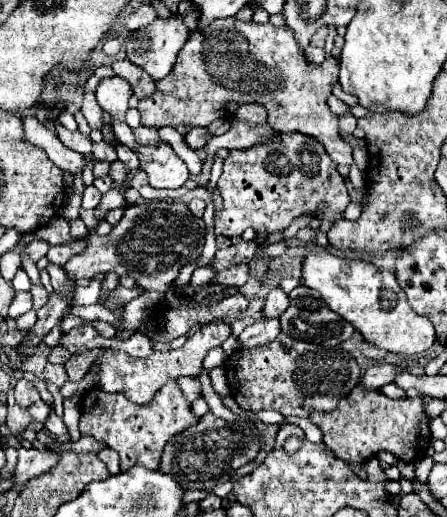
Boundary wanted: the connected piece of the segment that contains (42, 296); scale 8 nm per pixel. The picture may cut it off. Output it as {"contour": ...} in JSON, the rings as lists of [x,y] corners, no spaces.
{"contour":[[[32,285],[30,292],[33,296],[33,309],[39,310],[48,300],[48,294],[43,286]]]}

